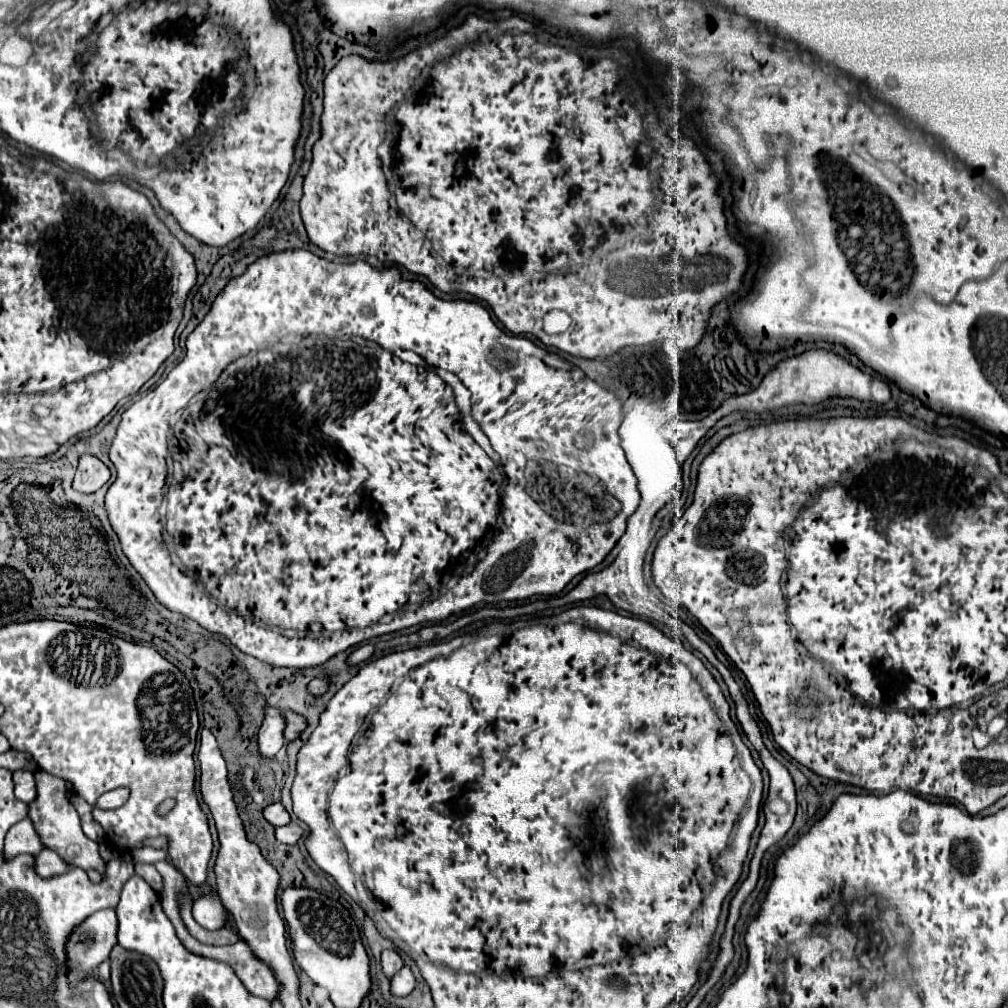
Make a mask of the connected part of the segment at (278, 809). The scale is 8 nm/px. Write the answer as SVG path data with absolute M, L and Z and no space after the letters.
M273 803L269 807L265 807L263 811L265 819L275 825L275 827L281 827L281 825L289 825L291 823L291 815L287 813L287 809L283 807L283 803Z

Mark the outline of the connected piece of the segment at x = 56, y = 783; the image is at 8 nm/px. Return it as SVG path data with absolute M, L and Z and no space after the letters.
M37 771L35 773L35 781L37 799L29 805L29 819L33 821L33 825L41 833L41 841L45 843L45 847L57 851L69 865L81 867L85 871L97 869L104 877L106 863L99 855L99 843L91 841L89 837L85 837L85 833L81 831L79 815L77 815L75 807L69 803L67 782L51 775L51 773L45 773L45 771Z

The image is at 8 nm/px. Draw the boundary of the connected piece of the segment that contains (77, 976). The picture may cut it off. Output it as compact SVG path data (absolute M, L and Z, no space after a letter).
M101 909L85 919L83 927L71 935L69 943L69 979L81 981L93 969L109 959L111 947L117 943L117 913L115 909Z

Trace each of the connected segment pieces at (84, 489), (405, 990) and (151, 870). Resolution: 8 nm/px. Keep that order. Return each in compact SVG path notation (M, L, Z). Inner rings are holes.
M83 453L79 455L79 465L73 479L73 489L81 493L95 493L99 487L103 487L109 479L109 469L93 455Z
M405 965L401 971L397 971L397 975L391 979L391 993L393 995L409 995L415 987L415 977L413 977L413 971Z
M135 863L135 873L139 877L143 877L153 889L155 887L163 887L163 877L157 873L157 869L153 865L147 865L147 863Z

